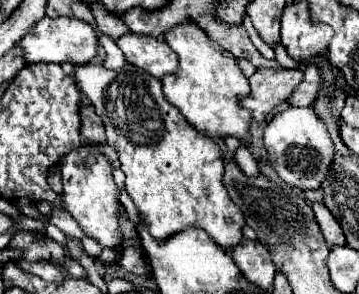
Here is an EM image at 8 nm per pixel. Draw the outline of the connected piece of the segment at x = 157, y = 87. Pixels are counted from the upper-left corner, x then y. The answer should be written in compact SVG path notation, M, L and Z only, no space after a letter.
M83 64L75 68L75 82L79 84L81 92L91 100L95 112L105 122L107 140L117 150L121 170L125 174L125 190L131 196L131 200L137 204L139 214L149 228L149 234L157 242L161 242L185 228L201 228L225 252L231 252L233 246L237 246L243 240L245 216L231 202L227 188L221 182L223 180L221 150L213 140L193 130L193 126L189 126L189 122L185 122L185 118L177 114L175 106L169 106L169 102L165 102L161 80L131 64L125 64L123 70L117 72L97 64Z

